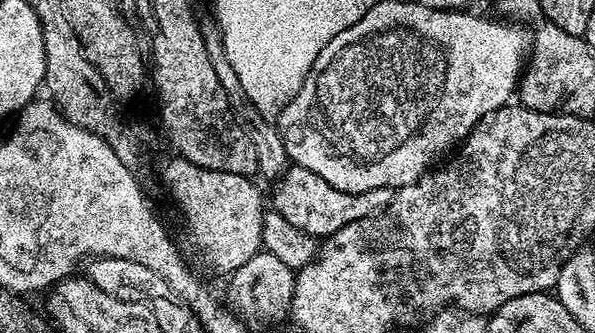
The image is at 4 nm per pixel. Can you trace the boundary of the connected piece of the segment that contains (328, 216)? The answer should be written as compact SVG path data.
M291 166L281 180L274 185L274 211L281 214L292 226L316 238L332 236L341 226L349 226L349 222L357 222L357 218L369 218L375 212L382 212L389 206L393 195L392 189L378 188L368 192L346 192L337 190L337 186L329 186L321 174L313 174L313 170L305 170Z

